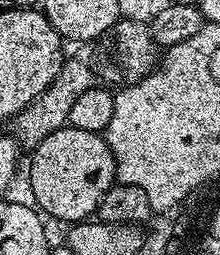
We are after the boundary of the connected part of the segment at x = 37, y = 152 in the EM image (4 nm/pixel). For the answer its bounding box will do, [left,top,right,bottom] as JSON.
[30,124,115,224]

